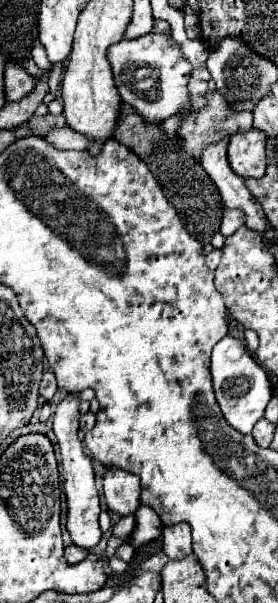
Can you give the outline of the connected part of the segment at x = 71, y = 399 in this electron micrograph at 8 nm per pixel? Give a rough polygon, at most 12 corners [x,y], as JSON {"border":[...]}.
{"border":[[80,393],[54,413],[68,499],[66,529],[80,549],[100,543],[100,497],[78,439]]}

